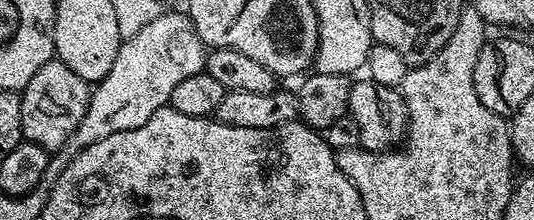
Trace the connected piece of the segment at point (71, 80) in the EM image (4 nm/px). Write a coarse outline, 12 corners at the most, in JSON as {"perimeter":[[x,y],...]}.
{"perimeter":[[53,60],[20,94],[21,135],[61,150],[90,84]]}

